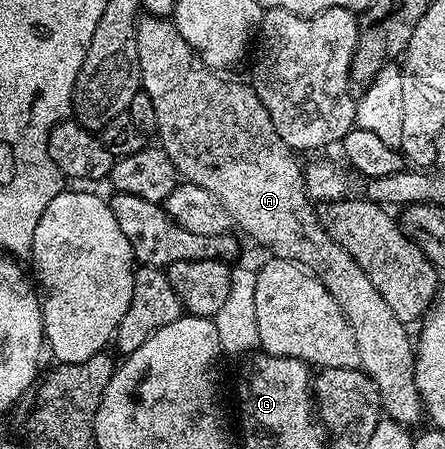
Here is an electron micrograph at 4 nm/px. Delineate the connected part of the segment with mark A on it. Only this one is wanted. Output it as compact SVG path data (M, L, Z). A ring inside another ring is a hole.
M151 16L141 17L136 23L136 39L140 84L153 102L154 112L158 112L158 142L176 166L176 173L183 181L198 184L198 188L206 188L210 196L218 196L218 204L226 208L229 219L235 225L237 222L258 245L265 246L271 257L298 262L316 275L326 292L334 296L338 308L342 308L354 332L360 357L359 369L375 384L381 411L400 425L416 428L420 418L425 417L425 409L415 383L417 347L414 345L413 335L408 335L409 327L400 322L398 316L391 311L382 298L382 292L378 292L378 288L370 284L370 276L362 272L354 256L343 250L328 235L326 228L322 228L317 207L304 186L304 171L301 164L296 163L297 155L284 143L282 136L278 136L274 120L270 120L270 112L266 112L255 90L251 85L244 83L243 86L232 78L223 78L223 73L207 66L196 55L194 48L190 48L190 44L182 40L175 21Z

